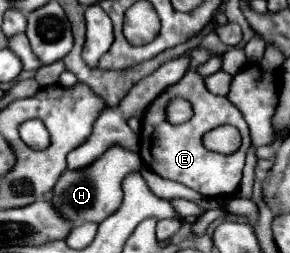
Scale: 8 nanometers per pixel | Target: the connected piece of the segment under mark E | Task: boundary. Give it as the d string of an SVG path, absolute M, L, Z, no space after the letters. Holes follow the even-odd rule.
M194 48L194 50L190 50L190 56L192 56L192 68L186 72L184 80L180 80L172 88L166 88L164 94L160 94L148 106L148 112L144 112L144 118L142 118L144 124L140 130L140 156L146 162L146 166L152 172L156 172L158 176L172 180L172 182L180 182L180 184L200 192L202 196L208 196L208 198L232 196L238 190L238 182L242 178L242 168L244 168L244 160L246 160L246 150L250 148L248 124L244 122L238 108L228 98L208 92L204 86L204 78L200 78L196 74L196 66L204 64L210 58L210 54L206 50ZM168 98L186 98L192 104L192 112L194 112L192 118L182 124L170 124L166 120ZM220 124L232 124L240 130L242 146L238 148L238 152L226 156L226 154L218 154L218 152L204 148L202 136Z

